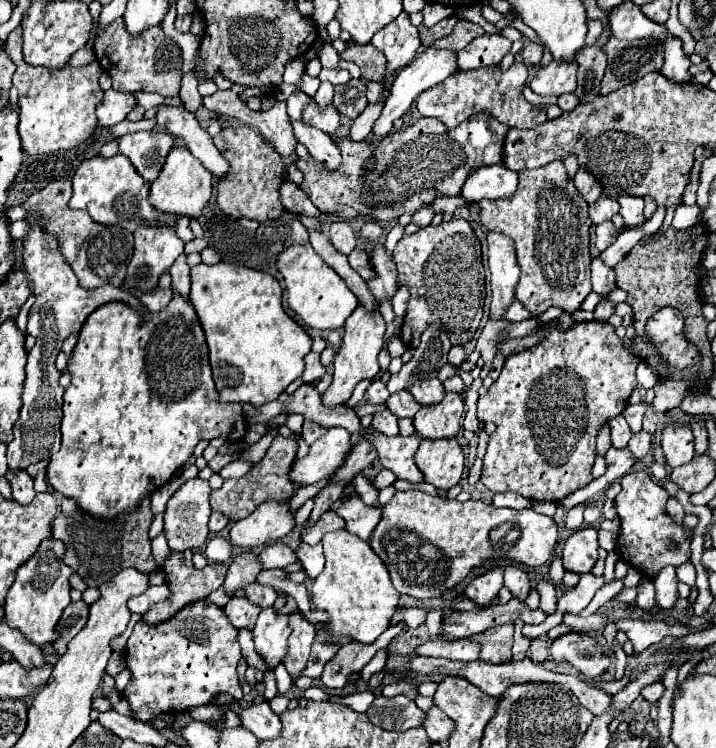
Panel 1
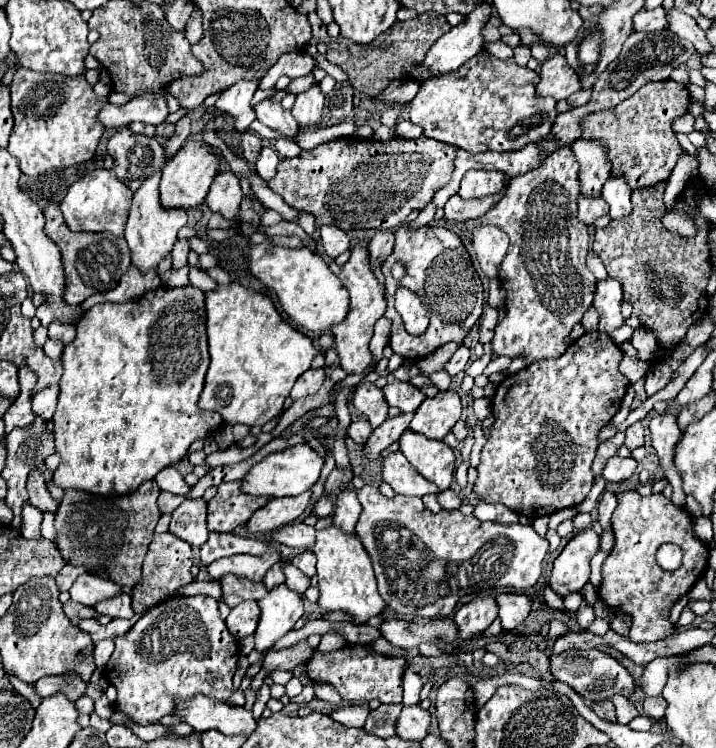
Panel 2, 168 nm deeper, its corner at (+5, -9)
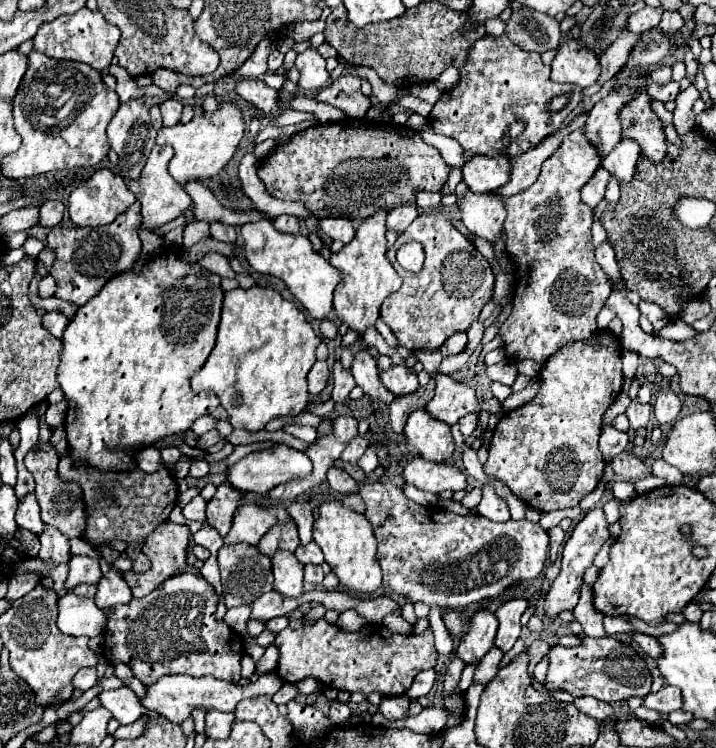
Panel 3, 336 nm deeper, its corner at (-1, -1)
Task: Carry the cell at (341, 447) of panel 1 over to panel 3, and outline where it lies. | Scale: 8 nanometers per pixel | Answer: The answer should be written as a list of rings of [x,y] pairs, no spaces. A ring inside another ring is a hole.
[[[274,445],[270,449],[264,449],[264,451],[256,451],[256,453],[250,453],[246,455],[244,459],[240,459],[238,463],[230,465],[226,469],[226,479],[228,483],[238,489],[238,491],[244,491],[244,493],[268,493],[270,489],[274,489],[276,485],[280,483],[286,483],[290,479],[296,479],[296,477],[304,477],[312,471],[312,461],[306,457],[306,453],[302,451],[296,451],[288,445]]]

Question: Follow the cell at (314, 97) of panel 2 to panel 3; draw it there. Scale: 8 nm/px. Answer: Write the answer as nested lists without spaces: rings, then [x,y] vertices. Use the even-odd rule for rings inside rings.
[[[306,49],[306,51],[298,53],[296,67],[300,69],[300,81],[298,81],[300,91],[316,93],[322,87],[326,87],[330,75],[326,71],[326,59],[318,51]]]

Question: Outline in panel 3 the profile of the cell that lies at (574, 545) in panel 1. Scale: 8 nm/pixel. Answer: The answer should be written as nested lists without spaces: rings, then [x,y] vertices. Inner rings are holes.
[[[600,507],[592,509],[586,513],[586,517],[574,527],[564,553],[562,553],[562,571],[560,575],[554,579],[554,583],[550,585],[550,591],[546,593],[546,601],[544,601],[544,615],[548,619],[556,619],[562,611],[566,609],[574,609],[578,599],[580,599],[580,585],[582,585],[582,575],[584,571],[592,565],[594,555],[600,551],[600,547],[610,539],[610,531],[608,531],[608,523],[604,517],[604,511]]]

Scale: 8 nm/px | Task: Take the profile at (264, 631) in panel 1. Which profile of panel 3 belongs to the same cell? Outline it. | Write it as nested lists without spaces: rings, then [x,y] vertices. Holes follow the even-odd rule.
[[[278,549],[272,555],[272,573],[274,573],[274,591],[288,597],[298,597],[302,593],[304,565],[296,559],[294,553]]]

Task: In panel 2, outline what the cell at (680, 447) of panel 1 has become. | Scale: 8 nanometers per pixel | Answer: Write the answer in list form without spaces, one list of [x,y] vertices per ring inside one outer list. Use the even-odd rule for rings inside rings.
[[[664,413],[664,415],[652,417],[650,433],[652,433],[652,447],[656,449],[656,453],[660,457],[664,477],[668,479],[668,483],[674,489],[671,501],[674,501],[678,507],[684,507],[686,495],[682,488],[682,475],[678,473],[678,469],[674,465],[674,453],[676,453],[676,445],[680,441],[680,437],[682,437],[682,429],[678,427],[676,417],[672,413]]]

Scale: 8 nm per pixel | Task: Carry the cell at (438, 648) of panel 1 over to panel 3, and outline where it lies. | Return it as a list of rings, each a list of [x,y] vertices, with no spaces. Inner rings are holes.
[[[585,696],[574,699],[575,706],[583,713],[594,717],[599,722],[609,718],[614,714],[614,708],[611,704],[598,701],[594,697]]]

